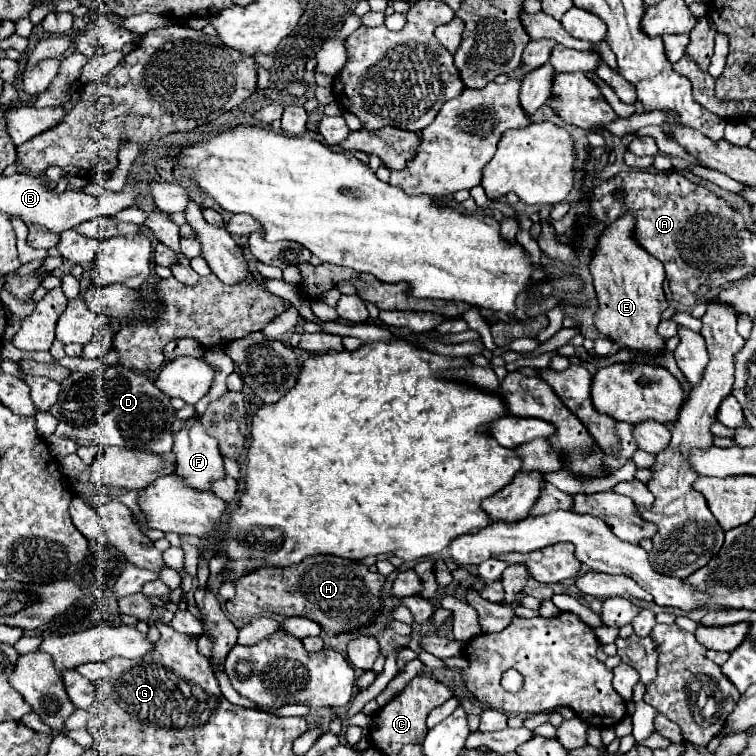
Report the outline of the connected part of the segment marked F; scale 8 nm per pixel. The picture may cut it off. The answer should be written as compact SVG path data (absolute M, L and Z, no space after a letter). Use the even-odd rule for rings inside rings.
M198 420L186 424L176 434L174 454L178 462L176 472L182 476L184 484L194 490L212 492L212 482L226 478L224 458L218 444L204 432Z

